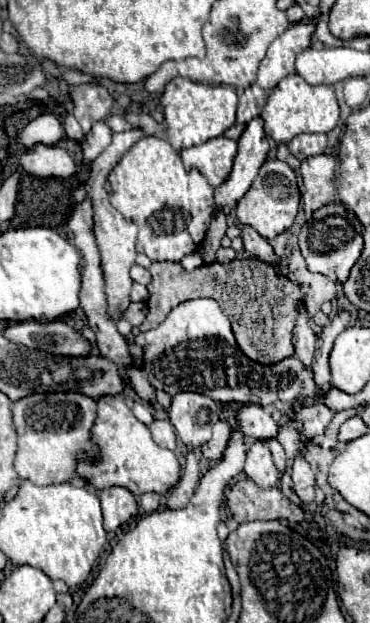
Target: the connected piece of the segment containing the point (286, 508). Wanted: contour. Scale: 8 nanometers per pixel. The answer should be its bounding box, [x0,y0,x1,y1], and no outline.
[227,479,305,523]

